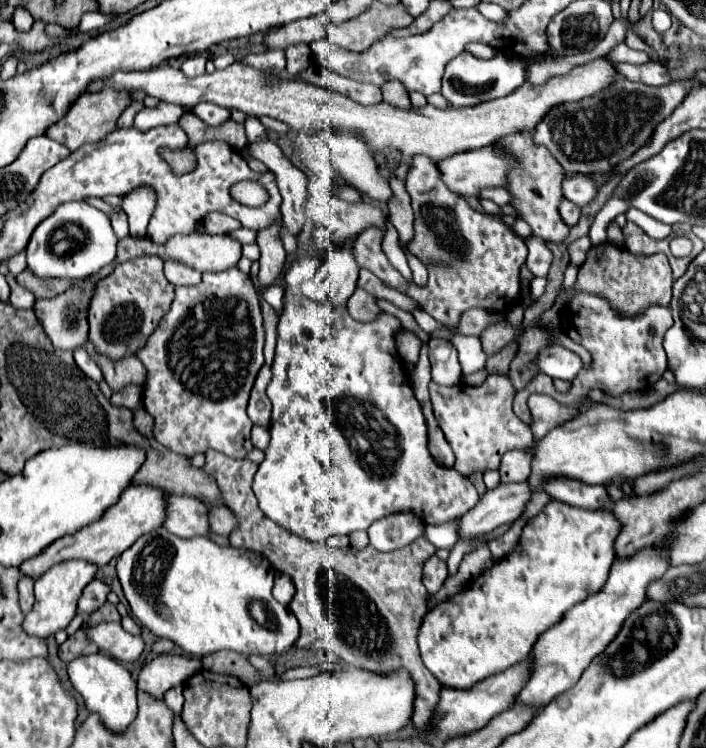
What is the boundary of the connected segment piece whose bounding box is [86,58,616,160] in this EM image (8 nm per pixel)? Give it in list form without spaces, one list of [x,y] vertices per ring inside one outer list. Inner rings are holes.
[[[596,58],[584,66],[576,66],[570,74],[556,76],[552,82],[544,86],[532,86],[526,82],[516,92],[488,100],[470,108],[434,108],[430,104],[422,108],[410,106],[408,110],[390,106],[386,102],[374,104],[374,106],[362,106],[354,100],[350,100],[344,94],[312,86],[312,84],[300,84],[294,80],[280,80],[270,74],[262,74],[250,66],[244,66],[240,62],[234,62],[226,70],[216,70],[212,74],[186,78],[180,70],[170,66],[154,66],[148,70],[134,70],[134,72],[114,72],[108,78],[92,80],[86,88],[88,94],[102,92],[106,88],[112,90],[126,90],[132,92],[144,92],[146,96],[152,96],[160,102],[172,102],[180,106],[196,106],[200,102],[214,102],[222,108],[236,108],[248,116],[270,116],[276,120],[286,122],[292,130],[306,130],[306,132],[356,132],[360,138],[372,148],[372,150],[398,150],[404,158],[412,158],[418,154],[424,154],[432,160],[448,158],[448,154],[458,154],[472,148],[490,146],[496,138],[516,132],[516,130],[534,130],[536,122],[540,122],[540,116],[544,116],[544,110],[548,106],[556,106],[556,102],[576,102],[580,98],[588,98],[588,94],[596,94],[596,90],[602,90],[608,86],[608,82],[614,80],[614,64]]]

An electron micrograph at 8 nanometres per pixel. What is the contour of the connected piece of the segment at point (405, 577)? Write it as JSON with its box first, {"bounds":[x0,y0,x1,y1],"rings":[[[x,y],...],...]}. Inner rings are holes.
{"bounds":[204,450,442,732],"rings":[[[208,450],[204,472],[216,478],[226,506],[240,522],[230,536],[230,544],[266,556],[278,572],[292,578],[296,594],[290,602],[290,610],[300,622],[300,638],[294,646],[304,650],[332,650],[348,664],[374,672],[396,670],[396,666],[408,668],[416,682],[416,710],[412,724],[422,732],[428,732],[442,684],[422,664],[416,636],[426,614],[428,598],[422,584],[422,568],[436,548],[426,538],[418,538],[410,546],[394,552],[378,552],[372,546],[366,546],[364,550],[352,546],[334,550],[320,542],[308,542],[296,538],[296,534],[288,534],[282,526],[276,526],[256,506],[256,496],[252,494],[252,474],[256,474],[256,464],[246,458],[234,460],[216,450]]]}

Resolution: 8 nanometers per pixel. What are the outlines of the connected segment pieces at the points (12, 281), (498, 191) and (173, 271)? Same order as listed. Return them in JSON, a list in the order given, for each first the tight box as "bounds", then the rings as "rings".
[{"bounds":[6,274,36,310],"rings":[[[8,274],[6,278],[8,278],[8,284],[12,288],[12,294],[10,294],[8,302],[16,310],[34,310],[34,300],[36,298],[32,298],[32,294],[28,294],[28,290],[24,290],[22,286],[18,286],[18,282],[16,282],[16,278],[12,274]]]},{"bounds":[478,188,510,206],"rings":[[[484,188],[484,190],[480,190],[478,196],[486,198],[486,200],[492,200],[498,206],[504,206],[504,204],[510,202],[510,194],[506,190],[502,190],[502,188]]]},{"bounds":[164,260,202,286],"rings":[[[166,260],[164,262],[164,274],[168,278],[168,282],[172,282],[174,286],[192,286],[196,282],[200,282],[202,274],[182,262],[174,262],[174,260]]]}]

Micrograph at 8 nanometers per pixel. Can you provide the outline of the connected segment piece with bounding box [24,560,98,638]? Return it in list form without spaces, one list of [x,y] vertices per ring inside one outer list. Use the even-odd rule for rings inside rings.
[[[66,560],[60,564],[54,564],[52,568],[48,568],[40,578],[36,578],[36,606],[32,608],[30,614],[26,614],[24,618],[24,630],[28,630],[28,634],[32,636],[40,636],[40,638],[48,638],[52,634],[56,634],[58,630],[66,628],[70,624],[70,620],[76,616],[78,610],[78,600],[82,596],[82,590],[94,580],[98,566],[86,560]]]

